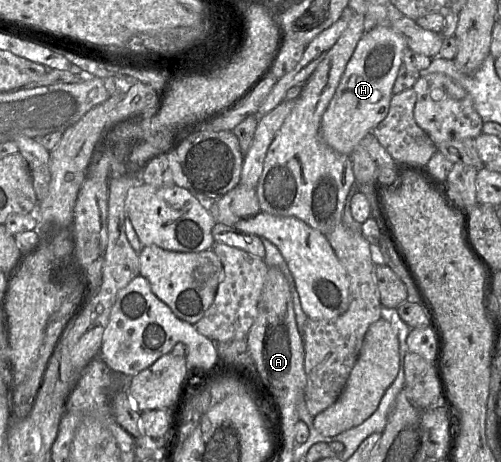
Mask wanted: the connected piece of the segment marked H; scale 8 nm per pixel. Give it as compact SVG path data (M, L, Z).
M376 25L364 32L321 119L321 137L331 148L350 155L359 142L385 119L406 49L404 39L389 27Z

